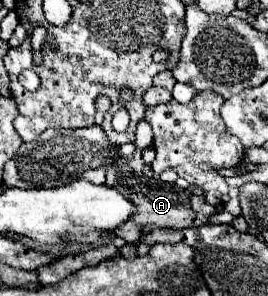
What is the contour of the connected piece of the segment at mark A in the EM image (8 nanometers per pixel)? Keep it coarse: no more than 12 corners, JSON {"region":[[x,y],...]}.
{"region":[[142,152],[120,158],[108,186],[136,202],[114,230],[132,244],[142,228],[188,228],[190,198],[174,184],[148,178]]}

